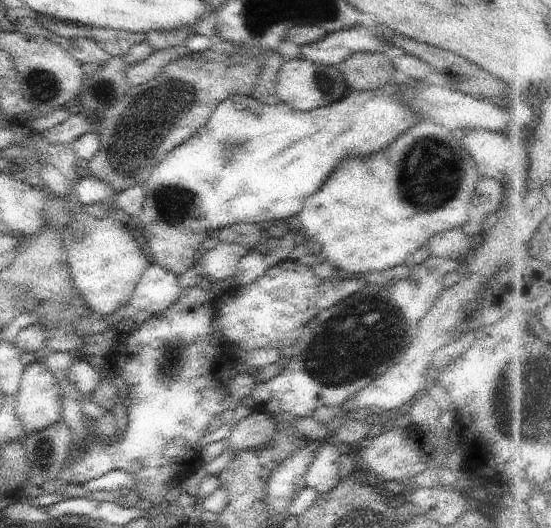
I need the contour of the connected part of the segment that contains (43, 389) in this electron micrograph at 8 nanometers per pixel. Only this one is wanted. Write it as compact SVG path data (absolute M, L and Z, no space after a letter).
M39 357L23 372L17 396L17 415L27 435L42 432L63 419L61 388Z

